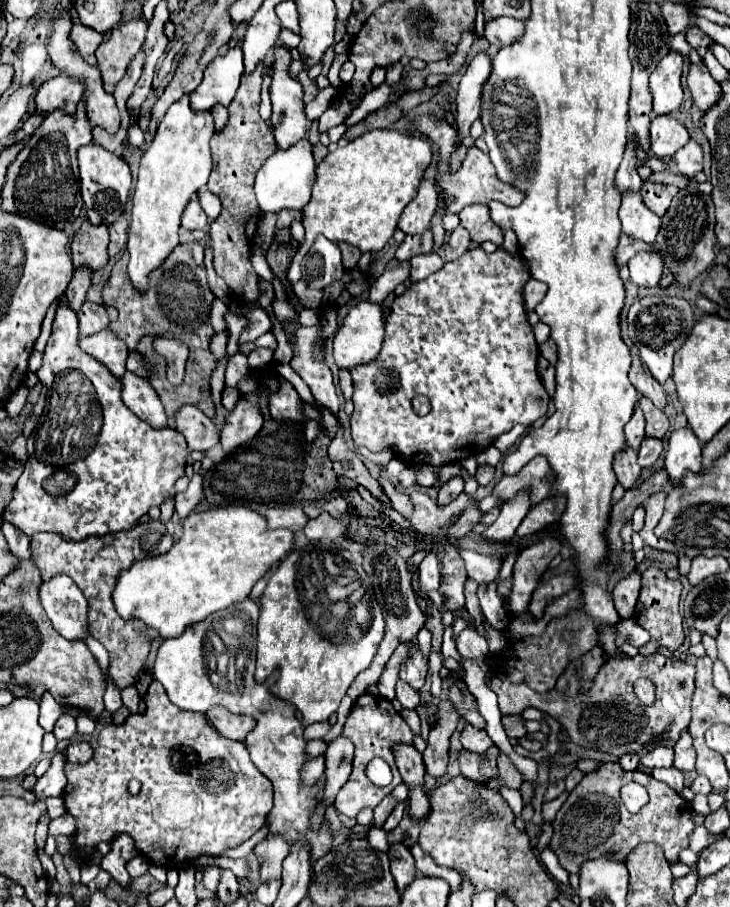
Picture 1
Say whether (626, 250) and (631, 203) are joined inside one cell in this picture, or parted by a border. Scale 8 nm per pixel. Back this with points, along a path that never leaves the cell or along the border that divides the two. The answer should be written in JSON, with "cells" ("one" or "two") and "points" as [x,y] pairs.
{"cells":"two","points":[[623,234],[635,236],[636,239],[644,240],[646,243],[655,244]]}

